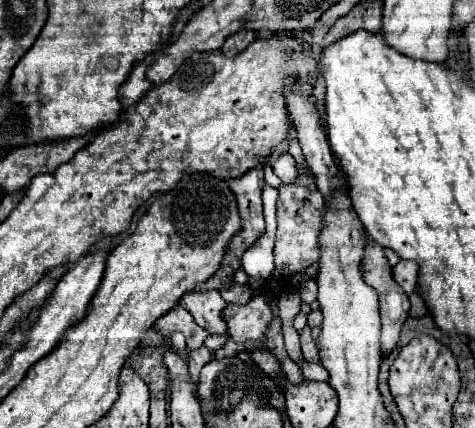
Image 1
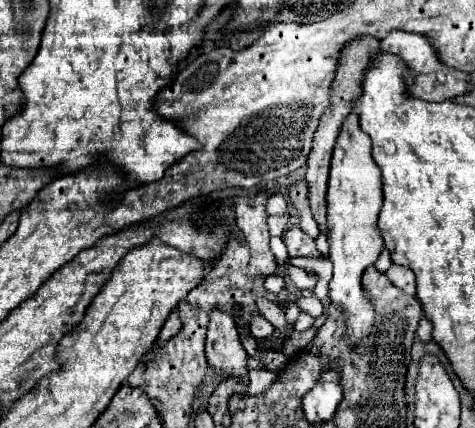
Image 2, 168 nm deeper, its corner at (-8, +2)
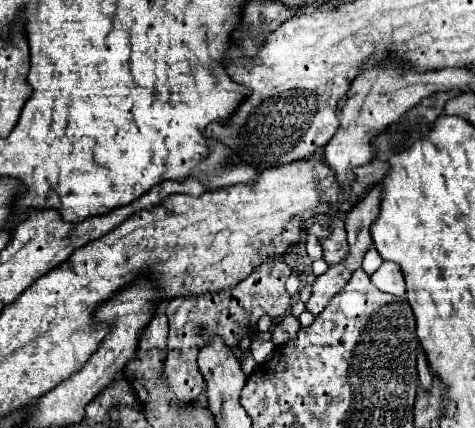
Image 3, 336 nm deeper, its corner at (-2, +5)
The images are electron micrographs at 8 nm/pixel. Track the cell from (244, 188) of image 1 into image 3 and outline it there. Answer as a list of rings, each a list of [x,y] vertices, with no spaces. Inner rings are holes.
[[[266,262],[258,266],[246,280],[228,292],[202,294],[192,298],[174,298],[166,304],[166,316],[170,322],[168,336],[168,358],[164,362],[164,378],[172,386],[180,402],[190,404],[204,388],[204,378],[196,366],[196,356],[202,346],[208,346],[214,336],[220,336],[234,356],[240,360],[244,352],[250,352],[252,340],[258,336],[258,320],[266,314],[270,318],[282,316],[290,306],[290,294],[284,284],[292,274],[286,262]]]

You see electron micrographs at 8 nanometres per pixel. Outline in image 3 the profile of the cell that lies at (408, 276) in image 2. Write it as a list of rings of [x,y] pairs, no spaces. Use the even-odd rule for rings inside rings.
[[[382,262],[382,266],[370,276],[370,280],[382,292],[390,292],[394,296],[406,294],[404,276],[402,276],[402,270],[396,262]]]

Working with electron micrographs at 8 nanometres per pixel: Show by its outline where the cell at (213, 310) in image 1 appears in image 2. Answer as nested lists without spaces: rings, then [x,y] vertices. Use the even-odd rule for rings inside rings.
[[[226,311],[210,313],[210,325],[208,325],[208,337],[206,337],[206,359],[216,371],[224,371],[248,383],[248,369],[246,369],[248,355],[242,347],[236,321]]]

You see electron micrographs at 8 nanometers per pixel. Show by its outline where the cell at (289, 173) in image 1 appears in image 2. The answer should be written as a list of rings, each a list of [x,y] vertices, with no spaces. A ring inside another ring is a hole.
[[[304,179],[302,181],[296,181],[290,187],[290,205],[298,213],[300,227],[310,237],[318,237],[320,229],[318,229],[318,223],[312,217],[312,209],[310,209],[310,201],[308,201],[308,181],[304,181]]]

